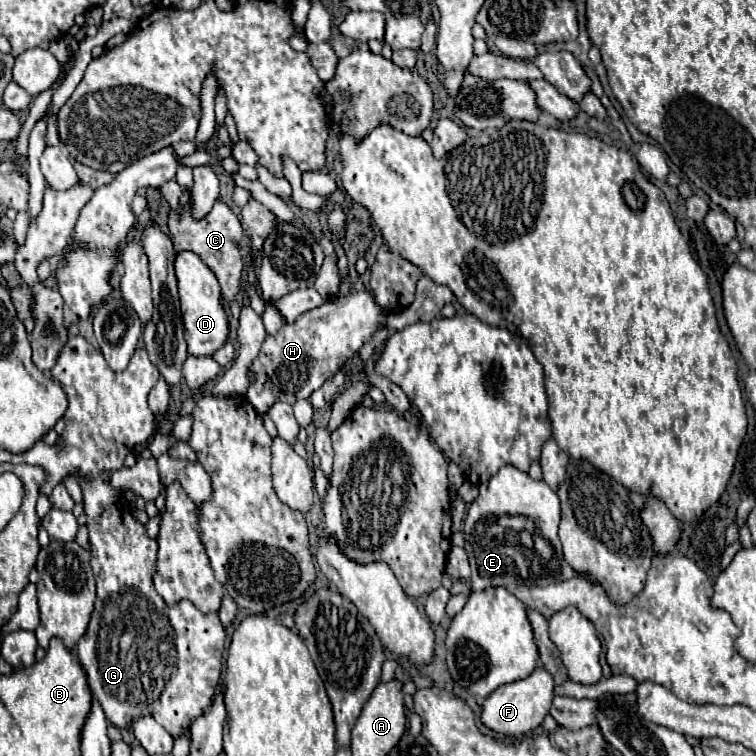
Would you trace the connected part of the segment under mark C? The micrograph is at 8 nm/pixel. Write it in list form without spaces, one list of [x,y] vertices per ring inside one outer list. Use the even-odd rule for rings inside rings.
[[[168,180],[164,186],[158,188],[158,192],[170,204],[168,234],[172,238],[174,246],[178,250],[196,252],[202,258],[202,262],[216,274],[216,278],[220,282],[220,288],[222,288],[222,300],[228,302],[228,304],[234,302],[238,298],[240,290],[242,290],[242,284],[244,284],[244,260],[242,260],[240,248],[238,248],[238,242],[244,236],[244,230],[242,230],[242,224],[238,220],[238,214],[222,198],[218,198],[214,202],[214,208],[206,214],[206,218],[194,220],[192,218],[192,202],[188,202],[188,206],[186,206],[182,216],[178,212],[178,202],[180,202],[180,196],[182,196],[184,188],[176,180]]]

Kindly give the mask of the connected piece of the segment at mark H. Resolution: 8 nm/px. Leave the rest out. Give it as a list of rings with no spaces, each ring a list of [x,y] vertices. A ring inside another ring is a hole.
[[[352,292],[302,314],[294,324],[286,324],[276,336],[266,336],[258,358],[250,366],[256,380],[250,384],[246,398],[258,414],[266,414],[276,400],[294,404],[300,398],[310,398],[310,394],[332,378],[362,344],[372,340],[378,328],[386,326],[386,320],[388,314],[376,306],[370,292]]]

